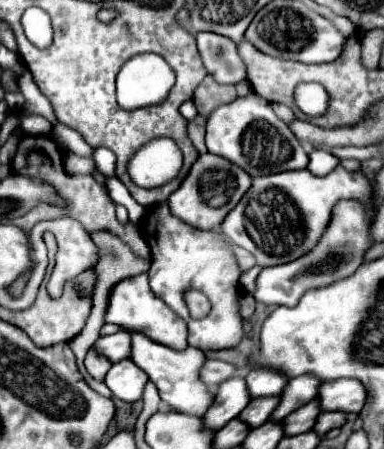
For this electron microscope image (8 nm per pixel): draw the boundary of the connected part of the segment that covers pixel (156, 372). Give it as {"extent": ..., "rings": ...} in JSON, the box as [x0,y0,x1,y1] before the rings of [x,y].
{"extent":[102,324,214,416],"rings":[[[106,324],[102,328],[102,334],[114,334],[114,332],[130,332],[130,336],[132,336],[130,360],[148,374],[148,378],[156,384],[156,388],[160,392],[160,398],[168,406],[172,406],[178,412],[188,412],[188,414],[194,414],[194,416],[202,416],[202,412],[208,410],[214,394],[198,380],[198,372],[200,372],[200,368],[206,360],[202,350],[188,346],[186,350],[178,352],[178,350],[172,350],[168,346],[162,346],[162,344],[150,340],[146,334],[136,332],[136,330],[126,330],[126,328],[114,326],[114,324]]]}

